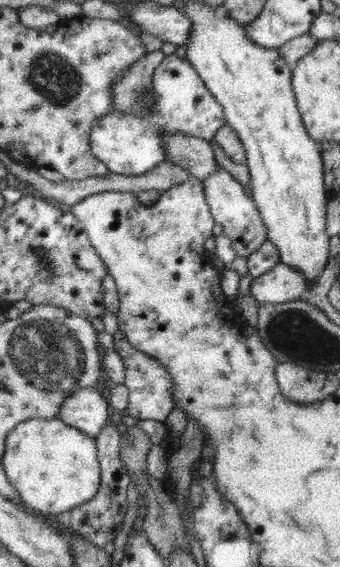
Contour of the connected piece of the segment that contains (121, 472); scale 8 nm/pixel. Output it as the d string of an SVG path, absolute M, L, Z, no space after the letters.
M105 425L96 436L97 458L100 464L101 482L99 491L90 501L71 509L66 515L68 526L75 532L79 532L87 542L101 549L113 543L122 530L123 519L127 514L127 488L129 488L130 474L119 460L120 444L123 428L113 425Z

